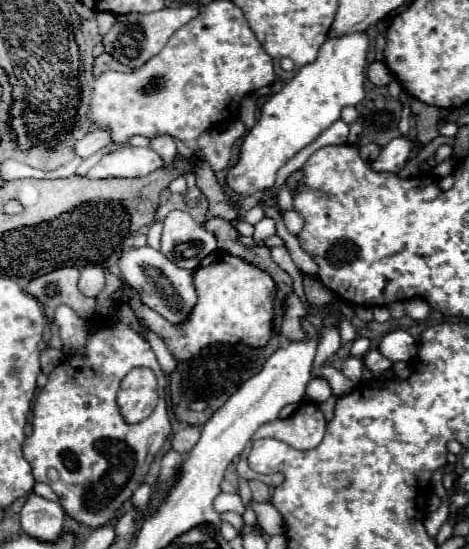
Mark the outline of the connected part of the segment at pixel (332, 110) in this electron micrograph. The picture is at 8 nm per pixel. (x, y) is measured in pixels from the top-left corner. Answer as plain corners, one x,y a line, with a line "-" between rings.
350,33
344,37
336,37
336,39
328,37
326,43
320,47
318,59
314,63
304,65
298,71
298,75
282,87
280,93
274,93
264,103
264,107
261,108
262,117
256,121
256,125
246,133
246,137
242,141
238,163
228,169
226,181
232,191
246,197
256,191
264,191
264,189
272,187
276,181
278,169
288,159
292,159
300,149
310,145
324,129
328,129
334,121
338,121
340,111
346,105
358,105
364,99
364,67
368,65
368,43
370,43
370,39
366,33

